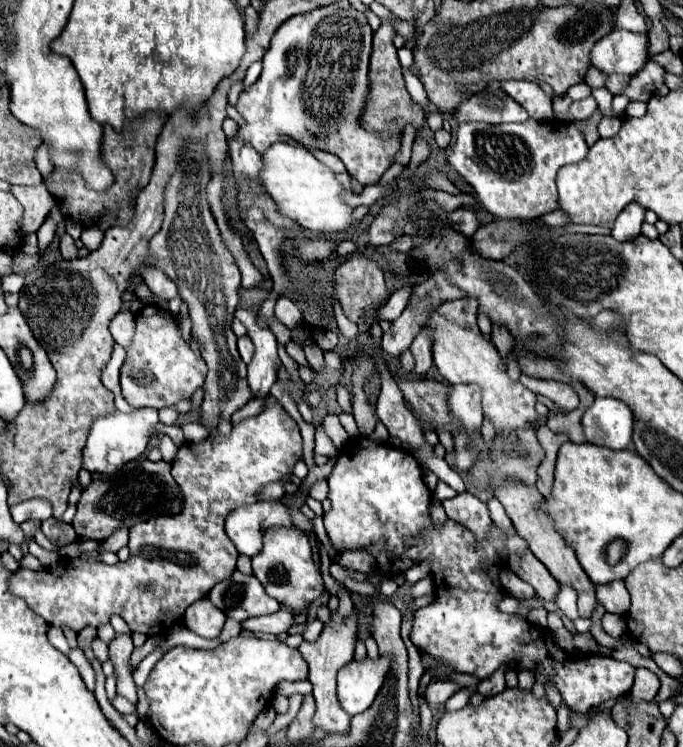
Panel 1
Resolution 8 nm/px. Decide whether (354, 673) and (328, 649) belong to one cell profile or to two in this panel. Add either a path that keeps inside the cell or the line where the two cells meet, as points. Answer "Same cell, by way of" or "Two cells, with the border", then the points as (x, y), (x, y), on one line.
Two cells, with the border (351, 718), (340, 705), (337, 696), (337, 674), (340, 669), (351, 663), (353, 659)

